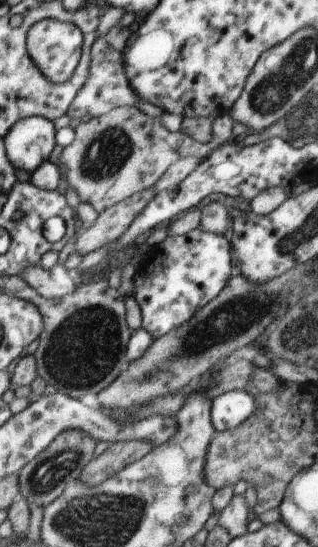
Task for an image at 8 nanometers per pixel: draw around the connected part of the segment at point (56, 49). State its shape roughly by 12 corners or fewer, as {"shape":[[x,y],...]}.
{"shape":[[46,18],[28,50],[54,85],[70,81],[82,53],[77,25]]}

